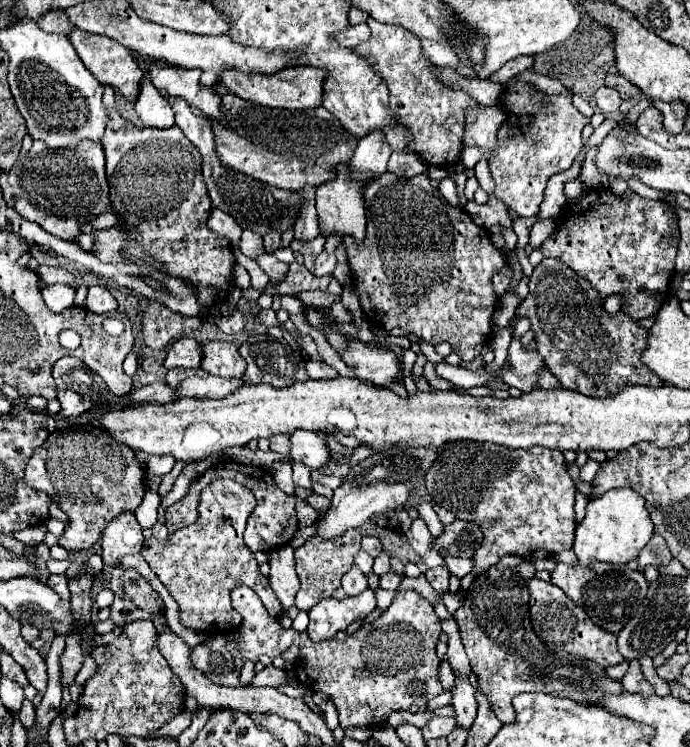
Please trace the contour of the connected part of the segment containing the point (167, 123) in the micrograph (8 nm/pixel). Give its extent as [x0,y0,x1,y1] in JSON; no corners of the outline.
[134,58,174,128]

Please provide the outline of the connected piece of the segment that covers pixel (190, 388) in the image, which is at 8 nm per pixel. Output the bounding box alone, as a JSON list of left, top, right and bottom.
[178,376,246,398]

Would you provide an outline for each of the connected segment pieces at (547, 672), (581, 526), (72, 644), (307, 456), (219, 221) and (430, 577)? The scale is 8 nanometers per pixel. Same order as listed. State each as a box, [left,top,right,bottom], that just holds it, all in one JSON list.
[[454,566,620,724],[572,488,654,566],[60,632,84,688],[290,430,332,470],[206,208,242,246],[424,566,450,594]]

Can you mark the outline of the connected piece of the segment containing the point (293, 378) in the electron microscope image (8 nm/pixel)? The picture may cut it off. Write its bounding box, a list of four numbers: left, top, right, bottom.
[240,334,308,388]

